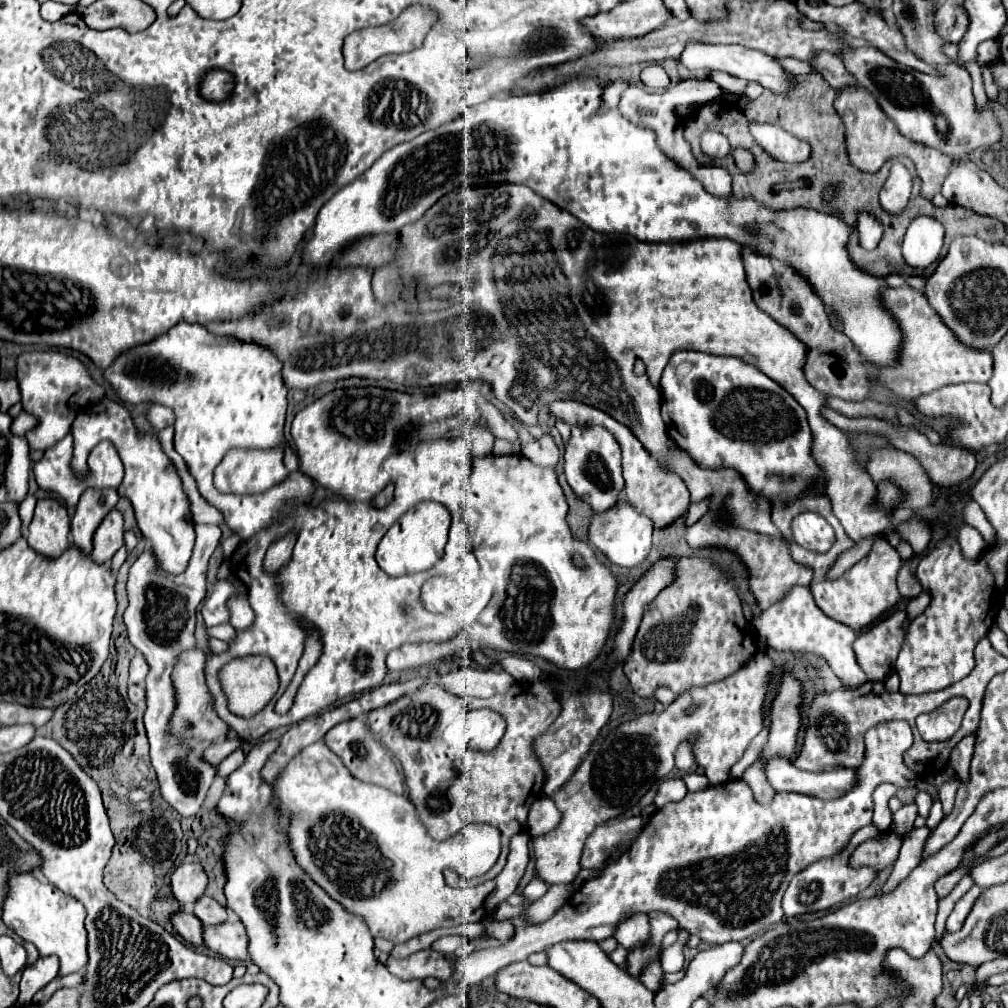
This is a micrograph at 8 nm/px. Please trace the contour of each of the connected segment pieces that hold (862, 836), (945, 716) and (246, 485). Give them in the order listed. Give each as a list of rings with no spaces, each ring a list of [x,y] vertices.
[[[874,825],[862,827],[852,837],[852,843],[848,843],[844,855],[836,855],[836,859],[824,859],[820,863],[812,863],[804,871],[800,871],[800,875],[796,875],[792,879],[792,883],[788,885],[788,889],[784,893],[784,899],[782,899],[782,909],[784,909],[786,917],[824,911],[824,909],[830,909],[838,903],[846,903],[846,901],[854,899],[860,891],[864,891],[876,879],[876,869],[874,867],[860,867],[860,869],[850,867],[850,855],[860,843],[864,843],[868,839],[882,837],[882,835],[884,835],[884,831],[878,831]]]
[[[952,697],[944,705],[940,705],[936,711],[924,713],[918,717],[916,725],[924,741],[944,741],[950,739],[968,709],[968,701],[964,697]]]
[[[277,447],[271,450],[230,449],[214,471],[214,487],[222,493],[232,493],[232,489],[241,489],[240,495],[262,493],[288,477],[282,455],[284,451],[279,451]]]

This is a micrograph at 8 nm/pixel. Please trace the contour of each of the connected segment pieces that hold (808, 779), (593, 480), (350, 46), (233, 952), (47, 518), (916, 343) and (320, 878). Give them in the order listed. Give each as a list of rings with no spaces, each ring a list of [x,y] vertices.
[[[770,759],[766,773],[776,791],[804,793],[824,801],[846,795],[858,779],[858,769],[836,767],[824,773],[804,773],[788,759]]]
[[[598,425],[572,427],[572,439],[568,441],[564,453],[564,473],[574,493],[582,497],[586,503],[590,503],[594,513],[602,513],[620,501],[620,495],[624,491],[620,459],[622,459],[620,445],[606,427]]]
[[[410,5],[410,7],[406,7],[404,15],[400,15],[392,23],[392,27],[364,29],[364,31],[356,31],[356,33],[348,35],[348,39],[344,41],[346,65],[350,69],[360,69],[360,67],[366,67],[368,63],[372,63],[376,57],[382,57],[386,53],[402,53],[402,51],[416,49],[424,41],[424,37],[430,31],[434,19],[436,19],[436,13],[432,9],[424,9],[420,5]]]
[[[228,921],[220,927],[204,927],[204,943],[208,949],[232,961],[248,959],[248,935],[240,921]]]
[[[50,497],[38,499],[28,527],[28,545],[46,557],[56,557],[68,549],[68,533],[70,517],[66,507]]]
[[[902,287],[884,291],[884,303],[892,307],[900,325],[904,325],[904,333],[908,335],[908,343],[904,343],[904,359],[900,359],[900,367],[896,371],[878,371],[880,381],[896,395],[904,399],[918,399],[920,395],[932,393],[946,385],[958,383],[988,383],[992,377],[992,353],[988,349],[974,349],[964,345],[940,319],[940,315],[930,307],[924,293]]]
[[[324,741],[320,743],[314,743],[312,747],[306,747],[300,755],[296,755],[290,765],[284,769],[284,773],[276,779],[276,797],[280,799],[280,807],[284,807],[284,811],[288,811],[288,815],[292,815],[292,823],[288,825],[288,837],[292,839],[292,851],[296,855],[296,863],[300,863],[300,867],[304,867],[304,871],[308,871],[308,875],[312,875],[312,879],[324,887],[324,891],[328,891],[328,895],[332,895],[332,899],[336,899],[338,903],[342,903],[348,911],[360,915],[366,919],[370,931],[374,937],[384,937],[388,939],[390,943],[394,945],[400,945],[400,943],[406,943],[408,939],[416,937],[416,935],[422,935],[422,933],[428,933],[432,929],[438,929],[438,927],[456,927],[464,923],[474,923],[481,920],[486,915],[490,915],[496,905],[500,905],[508,895],[512,895],[526,871],[526,865],[528,865],[528,843],[530,843],[530,835],[528,833],[518,833],[512,837],[510,841],[510,855],[508,855],[508,863],[506,867],[502,869],[502,873],[492,879],[492,881],[486,881],[486,883],[478,883],[474,885],[474,879],[465,879],[460,877],[454,871],[445,869],[442,872],[442,863],[438,865],[438,843],[436,839],[430,839],[426,835],[428,829],[422,825],[422,821],[418,819],[418,813],[416,813],[416,807],[412,805],[412,801],[404,795],[394,795],[392,791],[384,789],[384,787],[376,787],[376,785],[370,785],[370,783],[362,783],[358,779],[354,779],[350,775],[350,771],[346,771],[342,759],[328,749],[328,745]]]

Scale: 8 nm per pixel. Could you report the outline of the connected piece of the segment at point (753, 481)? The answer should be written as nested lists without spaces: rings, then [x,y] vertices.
[[[676,351],[670,357],[670,361],[664,369],[660,385],[662,385],[662,417],[664,417],[664,423],[668,427],[668,435],[678,445],[678,449],[682,449],[684,453],[690,455],[690,459],[698,467],[702,467],[702,469],[720,469],[720,467],[736,469],[742,475],[742,479],[746,481],[746,485],[750,487],[750,491],[756,493],[756,495],[764,495],[770,503],[774,501],[774,497],[784,499],[784,503],[792,503],[808,489],[820,489],[822,487],[822,491],[824,491],[826,479],[824,479],[824,471],[820,469],[820,465],[812,457],[812,431],[810,431],[804,407],[788,391],[784,391],[776,381],[772,381],[770,377],[760,373],[756,367],[752,367],[752,365],[748,365],[742,359],[736,359],[736,357],[716,357],[716,355],[708,355],[708,353],[700,353],[700,351]]]

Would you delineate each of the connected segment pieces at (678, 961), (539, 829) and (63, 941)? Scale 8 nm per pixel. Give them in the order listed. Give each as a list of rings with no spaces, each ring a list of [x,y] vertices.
[[[678,931],[678,941],[668,947],[662,955],[662,969],[664,973],[676,973],[684,969],[684,955],[682,955],[682,945],[688,941],[688,933],[686,931]]]
[[[540,797],[532,803],[530,815],[528,815],[528,833],[532,837],[544,835],[544,833],[556,829],[558,823],[560,823],[560,811],[556,809],[552,799]]]
[[[16,873],[8,879],[10,893],[4,903],[4,923],[24,941],[34,943],[40,955],[56,955],[60,963],[58,977],[86,969],[88,965],[88,933],[84,929],[86,911],[82,903],[52,887],[40,873]]]

